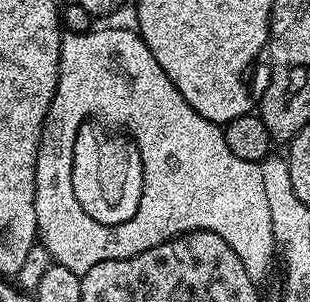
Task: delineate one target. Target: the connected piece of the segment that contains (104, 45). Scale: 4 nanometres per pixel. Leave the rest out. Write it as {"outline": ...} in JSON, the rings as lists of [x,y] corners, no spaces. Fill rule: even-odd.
{"outline":[[[93,27],[88,33],[64,32],[62,34],[59,42],[59,78],[57,79],[57,87],[51,100],[51,106],[47,112],[47,118],[43,124],[43,134],[41,135],[41,143],[37,151],[35,210],[37,211],[38,244],[44,245],[48,249],[54,264],[61,267],[69,267],[69,271],[80,275],[87,273],[89,267],[97,267],[97,263],[132,257],[141,251],[149,251],[149,247],[157,247],[161,243],[172,241],[183,233],[192,233],[198,229],[213,231],[213,235],[221,235],[221,239],[225,239],[225,243],[229,243],[229,247],[233,247],[233,251],[237,251],[237,259],[241,259],[241,263],[245,263],[245,271],[249,271],[249,279],[253,282],[262,283],[270,275],[271,260],[274,257],[276,260],[277,257],[277,246],[273,235],[273,219],[269,219],[269,198],[265,196],[265,186],[261,180],[259,162],[237,159],[237,155],[233,155],[233,151],[229,151],[229,143],[225,143],[225,135],[222,128],[214,125],[209,119],[197,115],[197,111],[193,111],[193,107],[189,107],[189,103],[185,103],[181,91],[177,91],[177,87],[173,87],[169,75],[165,75],[165,71],[161,71],[161,63],[157,63],[157,59],[153,59],[153,51],[149,51],[149,47],[134,28],[99,29],[99,27]],[[90,113],[103,113],[104,115],[111,113],[111,117],[131,117],[131,133],[135,133],[135,137],[139,137],[139,149],[143,149],[143,165],[147,165],[146,196],[143,196],[141,211],[131,223],[121,225],[117,229],[103,229],[97,223],[89,221],[89,211],[81,205],[81,201],[79,201],[79,197],[77,197],[77,193],[75,193],[75,189],[72,186],[73,159],[71,158],[71,137],[75,137],[75,125],[80,125],[81,119],[89,117]]]}

